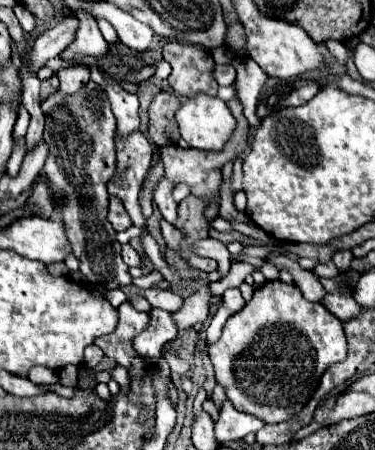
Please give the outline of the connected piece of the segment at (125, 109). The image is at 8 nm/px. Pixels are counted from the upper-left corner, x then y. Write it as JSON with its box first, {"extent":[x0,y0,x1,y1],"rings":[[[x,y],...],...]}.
{"extent":[91,65,139,139],"rings":[[[91,65],[91,81],[99,83],[107,91],[109,101],[111,101],[111,109],[117,117],[119,137],[121,139],[129,137],[139,127],[139,113],[137,113],[139,111],[139,101],[137,101],[137,95],[125,91],[119,83],[115,83],[111,79],[109,73],[105,73],[97,65]]]}

